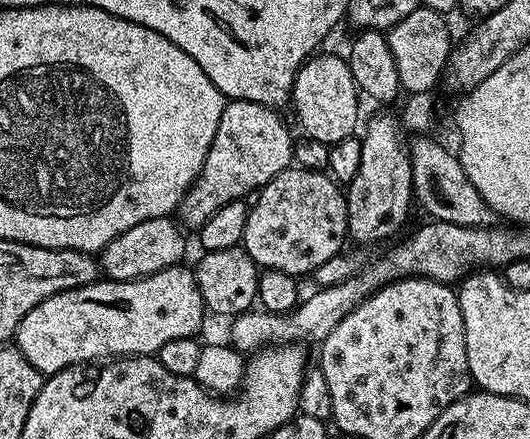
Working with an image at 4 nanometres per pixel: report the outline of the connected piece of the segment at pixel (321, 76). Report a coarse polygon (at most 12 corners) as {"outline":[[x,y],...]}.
{"outline":[[342,57],[308,58],[289,102],[312,142],[356,133],[361,91]]}

